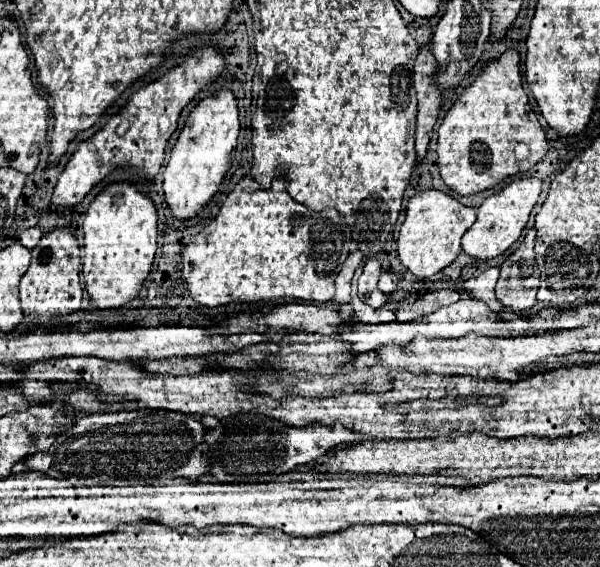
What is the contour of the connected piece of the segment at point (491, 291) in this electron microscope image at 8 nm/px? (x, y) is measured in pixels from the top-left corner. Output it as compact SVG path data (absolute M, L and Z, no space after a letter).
M491 267L485 273L467 279L463 283L463 291L471 293L473 299L479 299L479 301L487 303L491 307L491 311L501 313L501 311L505 311L505 307L495 297L495 283L497 283L497 279L499 279L499 269Z

